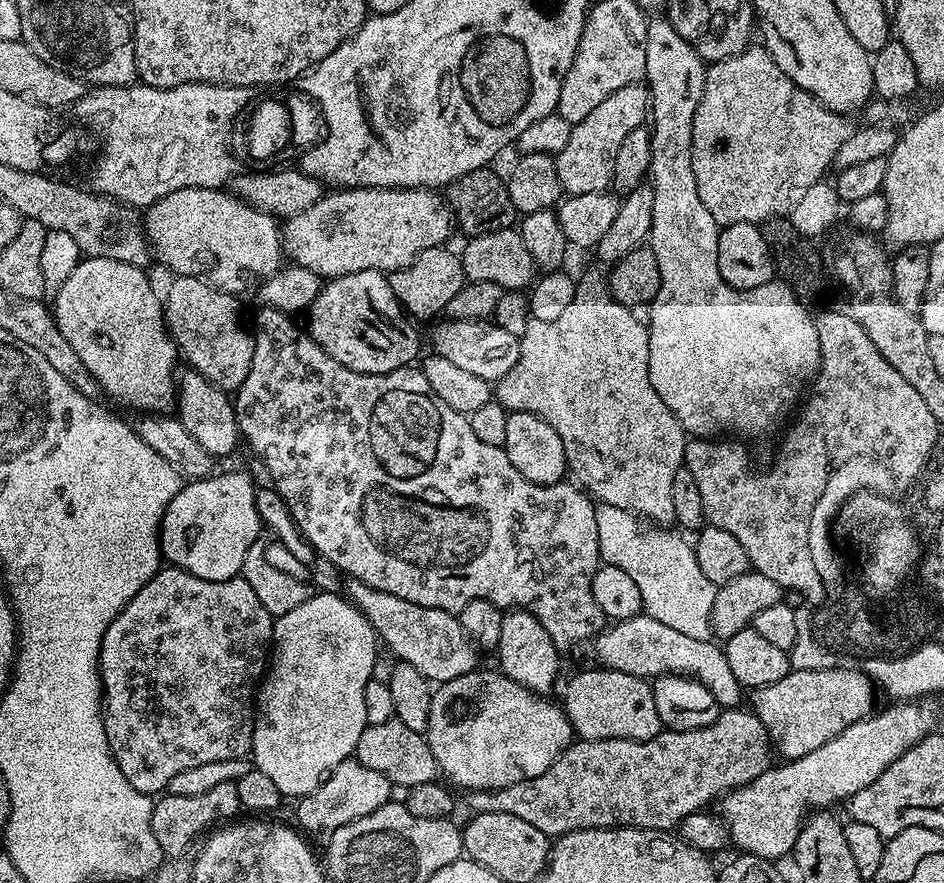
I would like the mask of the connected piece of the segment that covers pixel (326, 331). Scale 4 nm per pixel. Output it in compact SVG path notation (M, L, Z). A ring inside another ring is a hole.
M358 270L358 274L331 277L321 287L318 298L314 298L312 307L306 313L307 331L313 340L342 366L362 374L386 374L399 368L409 367L416 355L419 357L420 336L416 333L417 325L413 323L407 312L401 308L398 298L394 298L394 290L390 290L390 282L385 273L378 270Z

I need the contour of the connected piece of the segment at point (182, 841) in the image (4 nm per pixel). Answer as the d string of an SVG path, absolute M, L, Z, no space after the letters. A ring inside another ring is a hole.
M221 782L219 786L214 786L214 790L206 790L206 794L164 794L152 805L152 833L154 838L158 838L158 846L164 851L165 857L180 856L193 847L191 844L195 842L199 832L207 833L212 828L211 824L216 826L221 822L231 821L239 817L236 815L241 815L241 812L238 790L233 782Z

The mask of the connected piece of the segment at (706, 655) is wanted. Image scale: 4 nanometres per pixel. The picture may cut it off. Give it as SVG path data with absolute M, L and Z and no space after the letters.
M641 614L634 618L609 623L596 637L594 647L596 647L596 656L600 659L597 661L603 667L645 678L655 678L665 674L691 676L693 680L702 682L702 686L706 686L710 694L714 694L721 709L734 708L741 703L742 685L730 672L723 647L712 640L690 638L658 622L658 618L650 618L647 614Z

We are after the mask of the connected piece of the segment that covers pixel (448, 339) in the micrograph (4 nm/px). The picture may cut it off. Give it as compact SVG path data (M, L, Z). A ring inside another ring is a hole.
M441 319L433 323L431 351L437 356L454 362L462 370L470 374L478 374L478 378L495 382L500 380L510 370L514 370L514 362L518 362L520 353L520 337L502 330L491 319L486 320L449 320Z

